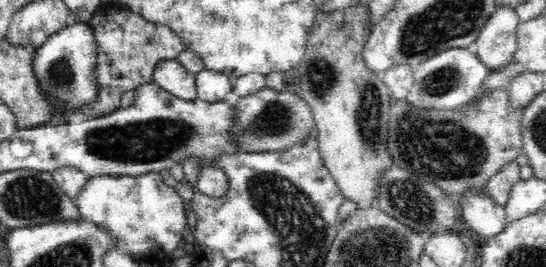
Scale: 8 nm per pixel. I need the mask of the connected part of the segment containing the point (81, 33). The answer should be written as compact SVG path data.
M76 21L50 35L36 48L34 55L33 67L37 71L37 81L41 83L40 91L49 91L49 95L53 95L53 99L57 99L58 103L65 103L65 107L81 107L81 103L97 99L97 79L93 79L93 63L97 63L97 49L96 37L87 22Z

